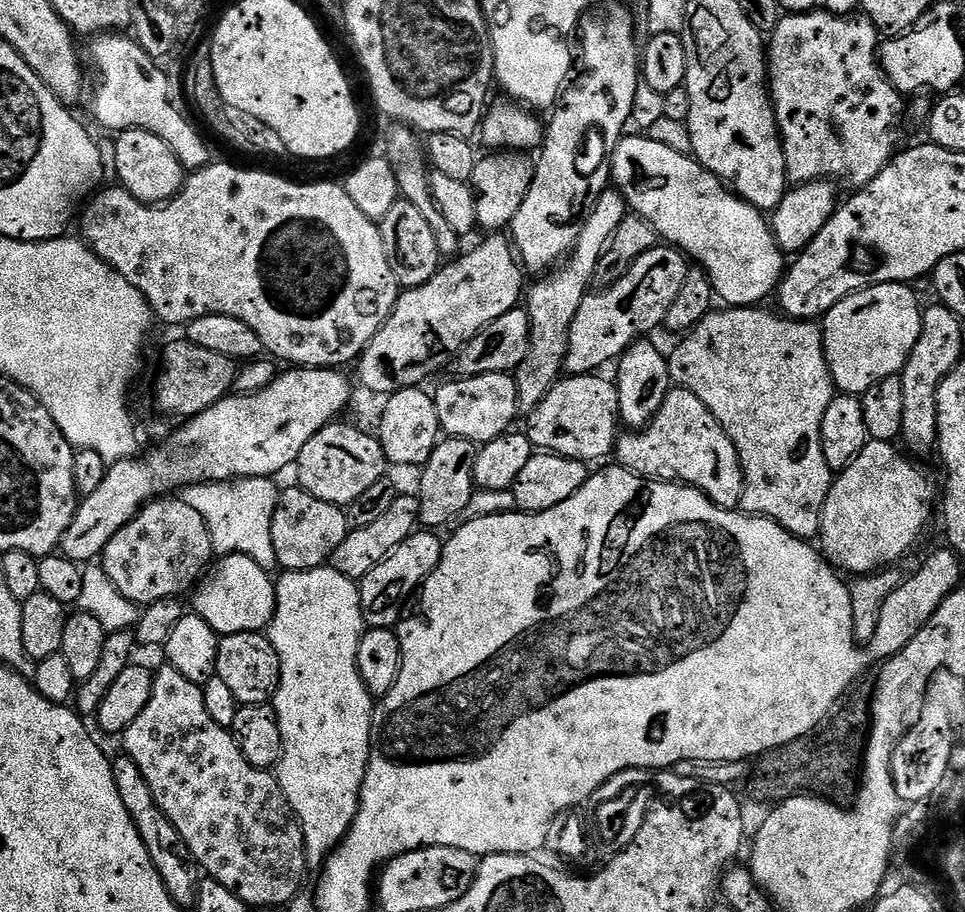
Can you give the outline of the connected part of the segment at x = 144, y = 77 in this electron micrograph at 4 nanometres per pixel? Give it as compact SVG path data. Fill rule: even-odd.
M100 34L95 37L92 44L92 64L100 71L100 85L96 88L96 97L92 100L92 112L96 120L104 128L109 128L109 133L119 134L128 128L141 128L150 130L150 134L158 134L170 150L182 162L185 170L206 168L210 163L208 157L208 144L200 137L200 132L180 113L178 105L172 101L172 84L168 81L166 73L160 69L161 65L131 35L128 34Z

